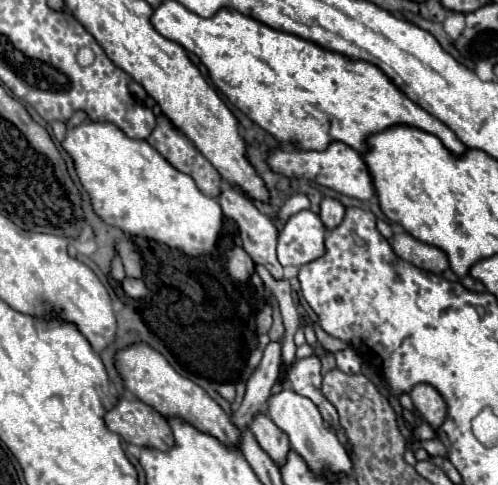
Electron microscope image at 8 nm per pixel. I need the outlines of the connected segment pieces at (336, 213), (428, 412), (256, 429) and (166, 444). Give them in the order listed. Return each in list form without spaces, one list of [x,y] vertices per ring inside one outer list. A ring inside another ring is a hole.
[[[324,197],[322,203],[320,203],[320,219],[322,219],[322,223],[324,223],[328,229],[332,229],[332,227],[336,227],[336,225],[342,221],[342,217],[344,217],[344,207],[342,207],[342,203],[336,201],[336,199]]]
[[[418,383],[412,387],[410,391],[410,397],[412,397],[412,403],[414,407],[422,413],[422,417],[434,427],[438,429],[444,419],[446,419],[446,403],[442,399],[442,395],[428,383]]]
[[[256,415],[254,421],[252,421],[250,431],[254,433],[254,437],[260,443],[260,447],[270,455],[270,459],[278,467],[282,467],[286,463],[288,453],[290,453],[288,437],[266,415]]]
[[[120,399],[120,403],[106,413],[104,421],[106,427],[118,433],[126,443],[158,451],[174,447],[174,435],[168,421],[138,399]]]

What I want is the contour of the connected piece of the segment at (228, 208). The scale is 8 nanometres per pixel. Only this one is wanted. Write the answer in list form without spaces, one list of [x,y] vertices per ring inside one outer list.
[[[228,185],[222,187],[222,191],[216,197],[216,201],[220,203],[224,215],[230,217],[230,219],[234,219],[238,223],[240,237],[242,237],[242,247],[252,257],[252,261],[258,263],[258,265],[264,265],[276,279],[280,279],[282,277],[282,265],[276,259],[276,239],[278,239],[278,231],[272,225],[272,221],[268,219],[268,215],[260,213],[250,199],[246,199],[240,191],[236,191],[234,187],[228,187]]]

